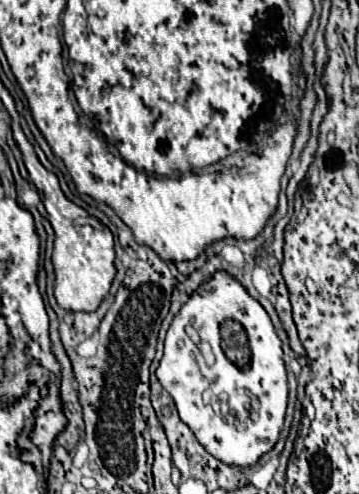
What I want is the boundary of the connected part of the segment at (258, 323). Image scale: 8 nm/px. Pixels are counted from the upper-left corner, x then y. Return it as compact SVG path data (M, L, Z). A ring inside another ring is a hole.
M216 272L212 280L202 284L182 306L180 314L174 318L166 334L164 356L160 360L156 376L174 398L182 422L188 424L198 442L220 462L244 468L254 466L260 456L270 452L278 442L288 404L288 380L282 360L282 342L260 302L254 300L242 288L242 284L238 284L226 272ZM224 320L240 322L248 334L248 344L252 350L248 370L240 370L222 354L220 324ZM188 324L206 324L206 336L212 344L212 352L216 354L216 364L212 366L210 378L210 402L204 400L206 382L194 358L198 346L184 330L184 326Z

